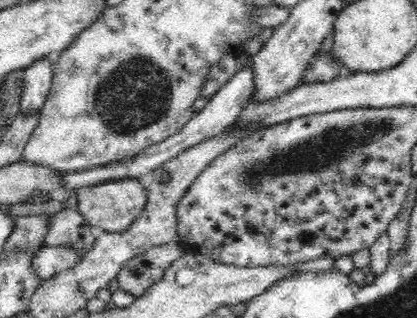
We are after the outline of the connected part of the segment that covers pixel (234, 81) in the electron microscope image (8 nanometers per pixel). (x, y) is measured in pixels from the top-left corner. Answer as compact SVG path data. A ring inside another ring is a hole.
M246 63L243 67L240 67L238 73L230 78L228 83L225 83L201 109L178 133L160 141L140 151L136 157L128 159L128 161L116 161L116 163L108 163L108 165L100 165L100 167L94 167L94 169L88 169L81 172L62 172L62 182L66 188L74 191L81 187L88 187L91 185L98 185L108 180L117 180L124 178L135 178L140 175L146 175L150 171L154 171L159 168L163 163L170 161L173 157L180 155L185 149L192 147L200 142L205 142L211 137L218 135L226 126L234 124L239 116L243 113L244 109L252 103L251 97L255 90L254 74L252 73L252 66L250 63Z

